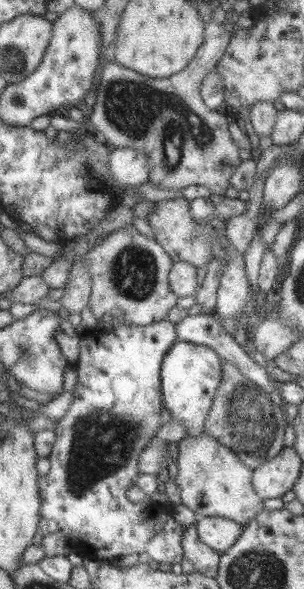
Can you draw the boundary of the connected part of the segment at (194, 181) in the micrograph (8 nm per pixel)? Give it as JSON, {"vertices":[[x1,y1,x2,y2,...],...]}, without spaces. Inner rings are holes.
{"vertices":[[212,20,206,24,203,43,189,65,179,73,167,78,151,79,137,73,119,62,107,57,104,62,101,79,97,85,96,103,90,118,91,128,95,134,103,135,104,141,116,148,130,147,147,153,150,157,150,181,161,189,183,189,189,185,203,185,212,194,225,195,231,176,239,165,238,145,232,140,229,131,229,117,217,111,207,109,200,87,203,78,217,67,221,56,230,44,232,29,230,26]]}

